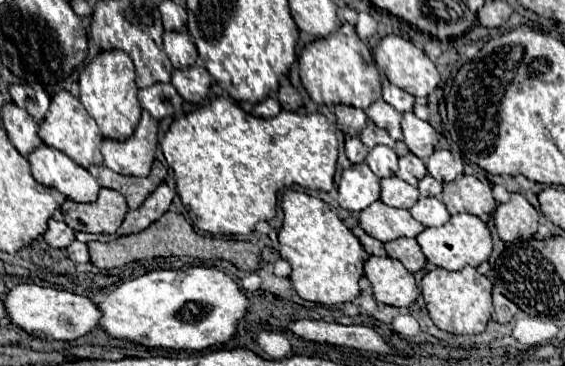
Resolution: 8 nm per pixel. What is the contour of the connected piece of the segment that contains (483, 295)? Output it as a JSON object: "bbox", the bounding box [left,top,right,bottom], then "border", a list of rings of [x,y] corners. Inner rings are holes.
{"bbox":[422,265,492,335],"border":[[[466,265],[460,271],[446,271],[442,267],[428,271],[422,277],[422,297],[436,327],[456,335],[476,335],[486,329],[492,317],[492,283],[478,273],[476,267]]]}

